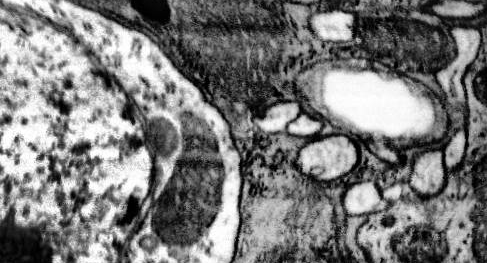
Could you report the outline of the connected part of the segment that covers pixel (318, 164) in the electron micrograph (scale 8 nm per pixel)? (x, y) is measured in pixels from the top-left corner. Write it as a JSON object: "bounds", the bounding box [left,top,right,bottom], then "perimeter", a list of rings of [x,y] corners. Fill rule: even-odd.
{"bounds":[296,135,358,181],"perimeter":[[[348,135],[314,137],[296,155],[296,169],[316,181],[334,181],[358,163],[358,147]]]}

